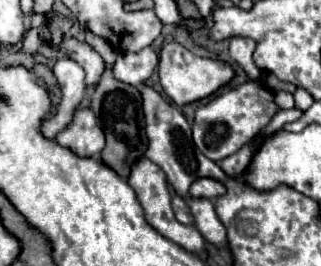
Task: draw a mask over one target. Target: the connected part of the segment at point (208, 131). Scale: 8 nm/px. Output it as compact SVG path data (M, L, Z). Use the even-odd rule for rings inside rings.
M244 82L228 92L212 98L208 104L202 104L194 112L192 140L194 146L210 160L220 162L222 158L238 152L246 142L250 142L278 112L280 108L274 102L274 94L266 90L260 82Z

